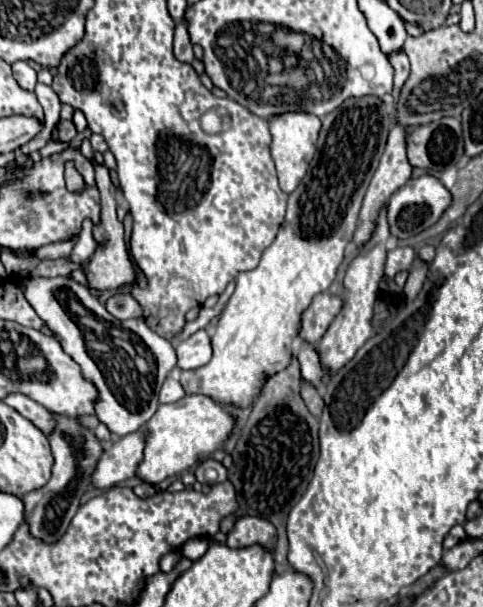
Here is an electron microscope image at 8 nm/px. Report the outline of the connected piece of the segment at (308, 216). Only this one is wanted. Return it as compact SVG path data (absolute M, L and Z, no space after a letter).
M373 95L351 97L343 101L335 111L323 117L323 127L317 141L317 153L307 169L307 177L289 195L287 215L275 241L263 251L263 257L255 269L237 275L235 293L227 301L221 319L217 323L217 331L211 337L213 345L211 361L205 367L193 371L181 371L179 381L185 393L203 393L215 399L217 403L235 403L239 407L247 407L253 405L255 397L259 395L263 379L289 365L291 341L297 337L301 313L317 293L327 291L329 285L335 281L337 269L345 255L345 247L353 239L365 191L385 151L389 127L391 127L391 113L387 105Z

